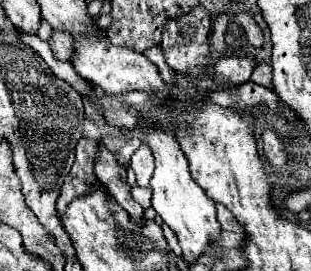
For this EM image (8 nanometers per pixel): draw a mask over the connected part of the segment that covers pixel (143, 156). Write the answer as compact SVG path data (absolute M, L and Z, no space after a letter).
M139 147L131 157L131 169L137 175L139 187L149 187L149 179L153 177L153 155L149 147Z

